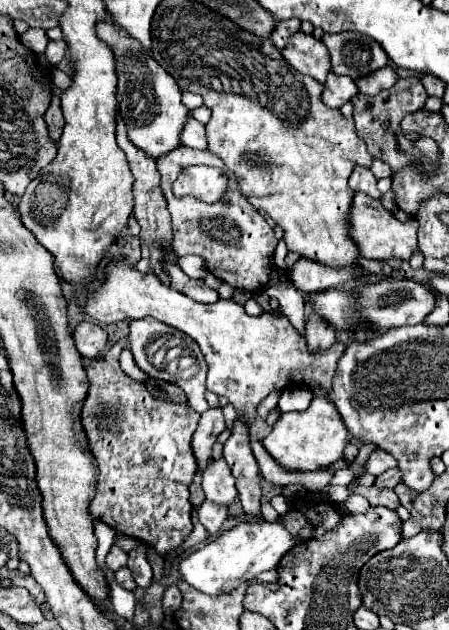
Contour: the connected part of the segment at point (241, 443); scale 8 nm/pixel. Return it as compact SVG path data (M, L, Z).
M239 419L231 437L225 443L225 461L229 463L235 479L237 479L237 493L243 505L243 511L251 517L261 517L261 487L259 487L259 467L249 447L249 433L245 423Z

